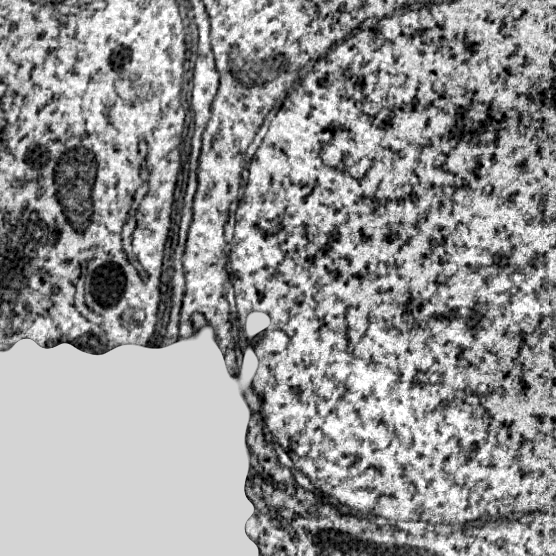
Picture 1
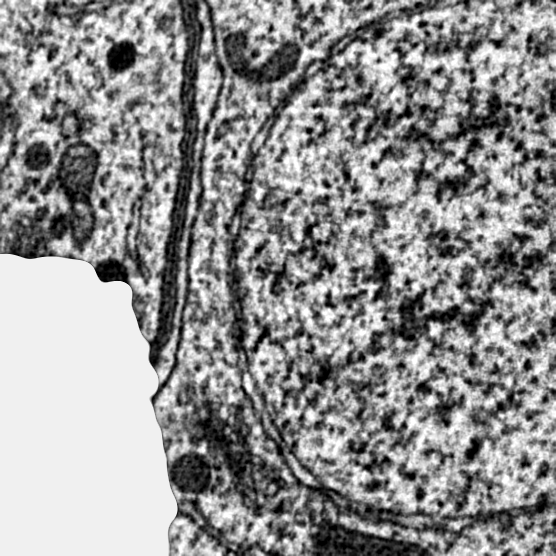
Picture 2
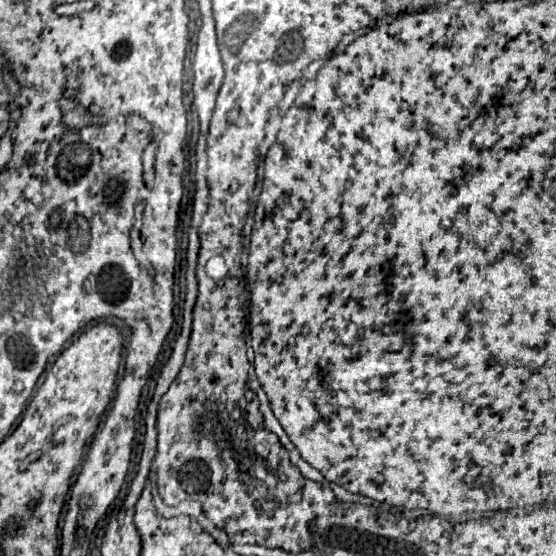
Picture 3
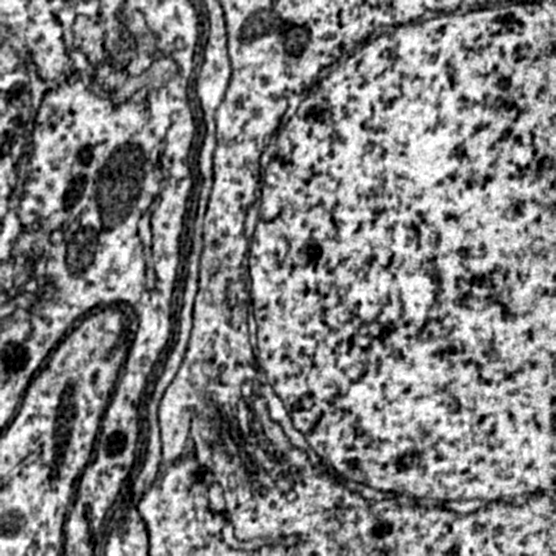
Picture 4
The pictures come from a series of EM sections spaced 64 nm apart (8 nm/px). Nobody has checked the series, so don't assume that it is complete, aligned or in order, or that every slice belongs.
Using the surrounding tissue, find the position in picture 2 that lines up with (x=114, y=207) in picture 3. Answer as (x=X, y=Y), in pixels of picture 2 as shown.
(x=118, y=205)

